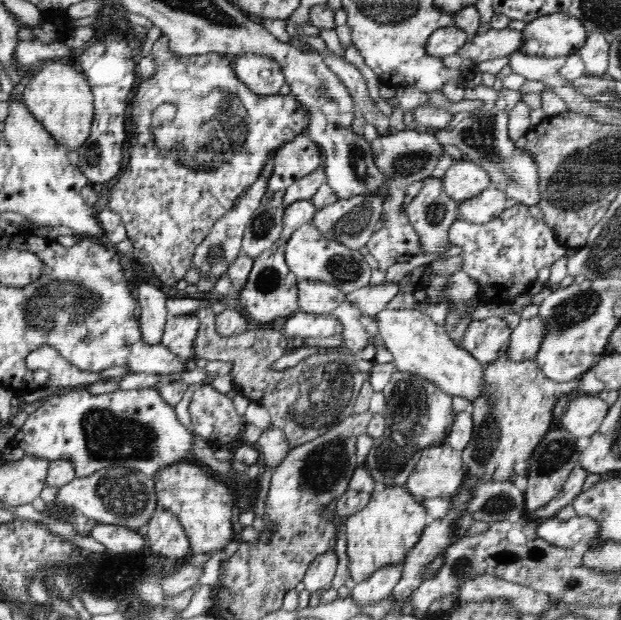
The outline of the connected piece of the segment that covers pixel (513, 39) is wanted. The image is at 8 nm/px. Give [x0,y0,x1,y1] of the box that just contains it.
[457,29,524,64]

